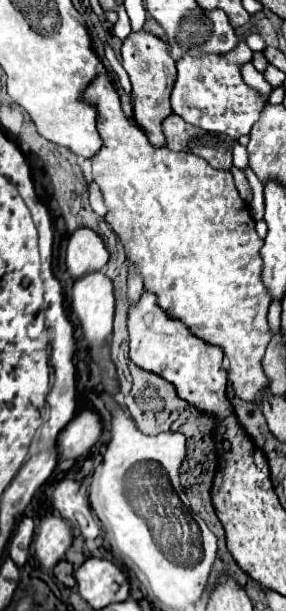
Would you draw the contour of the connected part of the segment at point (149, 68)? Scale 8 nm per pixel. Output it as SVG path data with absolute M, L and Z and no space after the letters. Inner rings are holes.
M137 31L137 33L131 33L123 41L121 55L123 55L123 67L131 79L131 103L133 103L135 121L145 131L149 143L153 143L155 147L163 147L165 135L163 135L161 123L165 117L173 113L169 95L171 95L171 87L177 75L175 61L169 55L169 47L159 37L145 33L145 31Z

